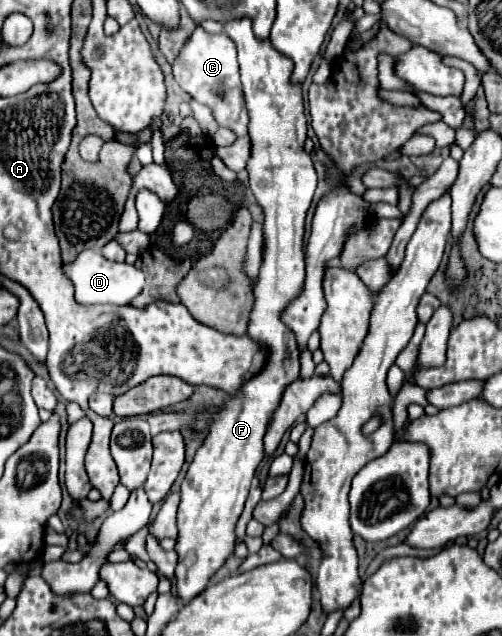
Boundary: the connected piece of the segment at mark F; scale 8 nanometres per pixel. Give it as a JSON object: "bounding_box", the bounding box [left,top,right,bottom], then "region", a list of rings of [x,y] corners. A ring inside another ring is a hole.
{"bounding_box":[175,19,317,603],"region":[[[249,19],[229,21],[225,33],[239,51],[241,83],[249,111],[251,157],[247,161],[249,187],[263,209],[263,261],[253,287],[255,303],[249,313],[247,335],[269,349],[265,369],[251,377],[241,393],[233,393],[221,411],[213,415],[209,435],[197,449],[193,463],[181,485],[181,503],[177,513],[179,565],[175,571],[177,593],[183,603],[191,601],[205,587],[209,577],[225,563],[235,547],[235,523],[249,495],[251,479],[263,461],[263,435],[267,433],[273,409],[281,403],[281,393],[289,381],[299,377],[301,349],[293,331],[281,321],[281,313],[291,305],[305,283],[305,217],[311,205],[317,173],[311,155],[305,151],[307,119],[303,113],[301,85],[289,85],[293,61],[277,53],[269,41],[255,39]]]}

